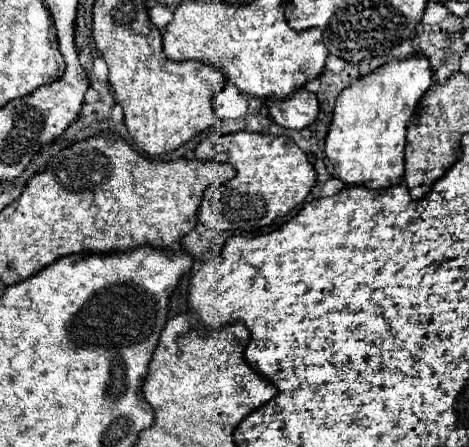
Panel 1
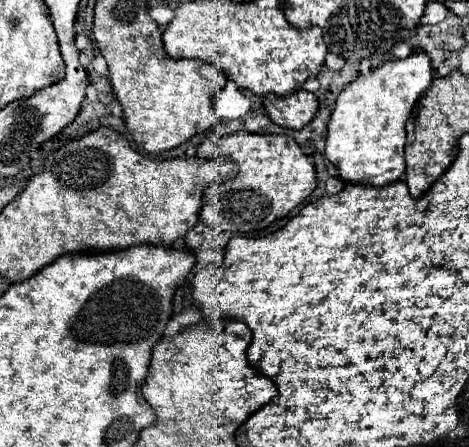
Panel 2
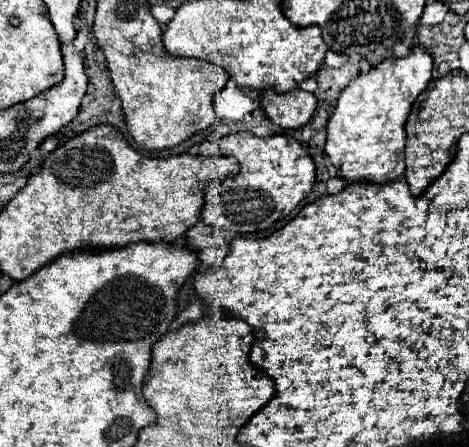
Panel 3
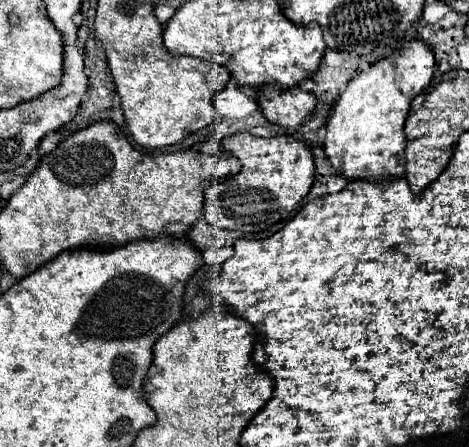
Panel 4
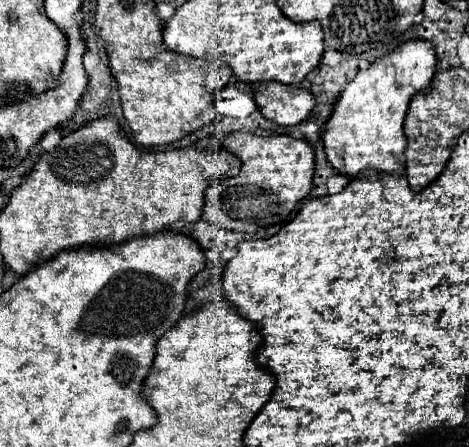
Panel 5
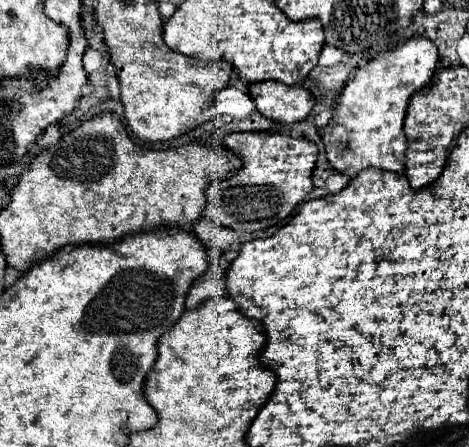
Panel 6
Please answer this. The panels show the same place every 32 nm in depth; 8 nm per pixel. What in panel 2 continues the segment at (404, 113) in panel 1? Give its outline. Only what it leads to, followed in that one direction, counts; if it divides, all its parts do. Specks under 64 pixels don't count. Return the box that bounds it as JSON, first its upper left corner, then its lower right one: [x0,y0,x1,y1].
[326,52,432,186]

